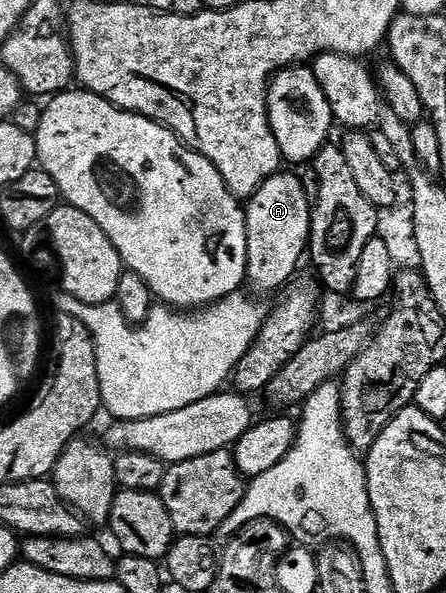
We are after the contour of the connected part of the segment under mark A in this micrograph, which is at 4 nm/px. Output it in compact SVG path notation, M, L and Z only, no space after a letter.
M279 172L273 174L268 180L264 180L264 184L260 184L258 191L250 197L245 203L244 209L246 211L246 239L248 240L248 256L246 257L246 277L249 285L254 285L258 290L275 290L275 292L281 291L283 287L289 283L290 279L295 277L299 273L302 258L304 262L304 255L307 253L310 244L310 208L312 205L311 195L308 193L308 186L301 182L294 174L285 174L285 172Z

